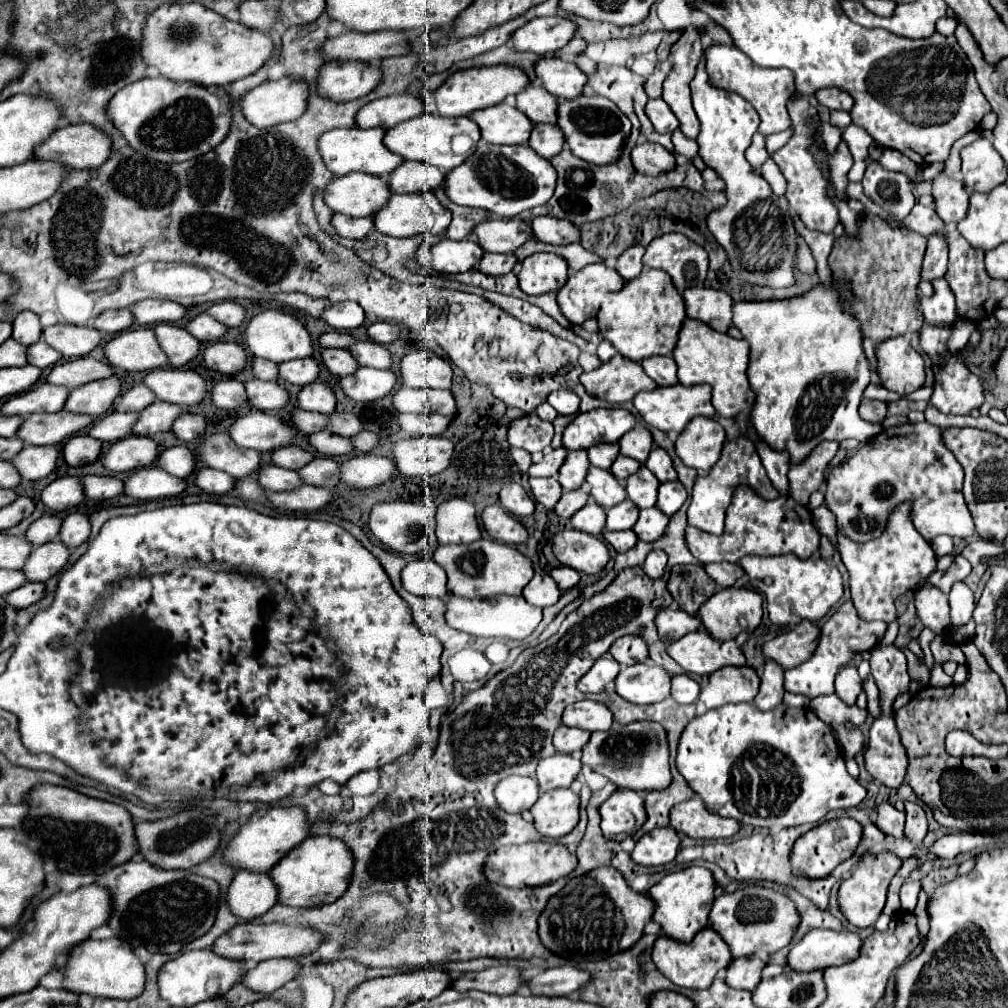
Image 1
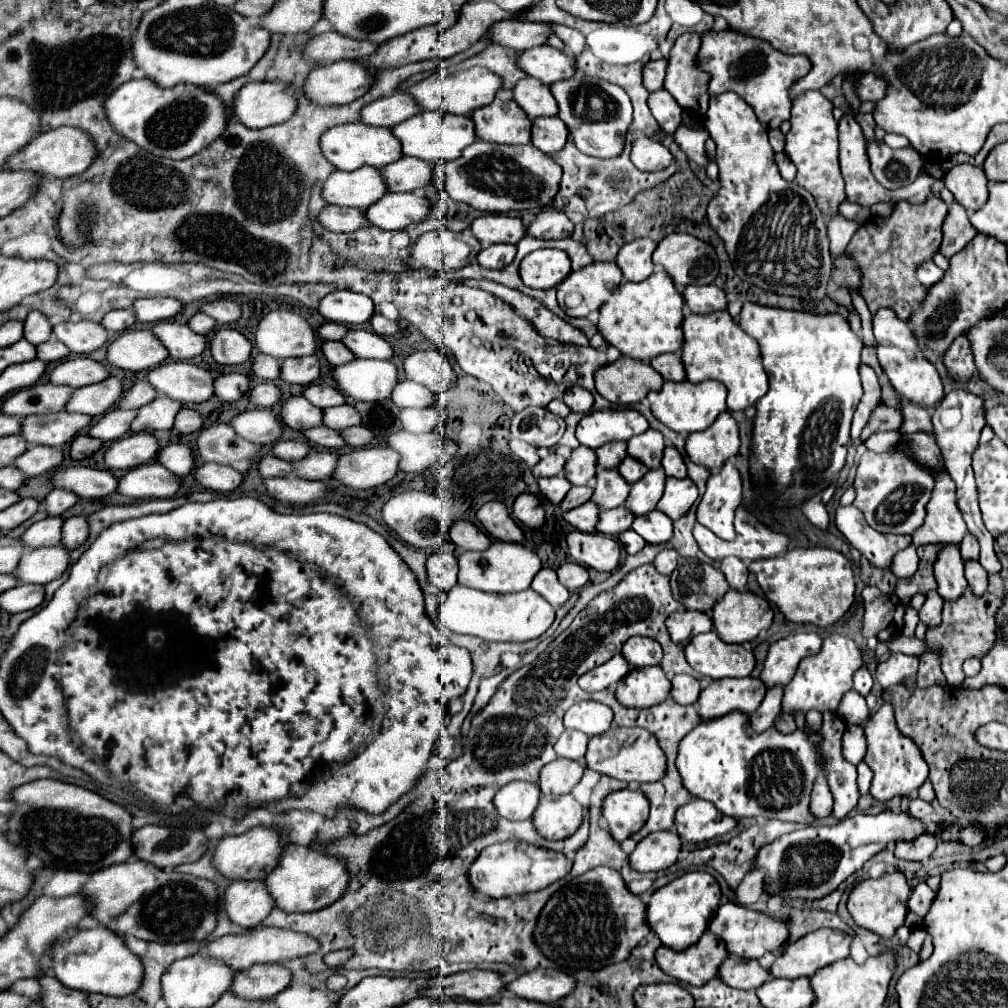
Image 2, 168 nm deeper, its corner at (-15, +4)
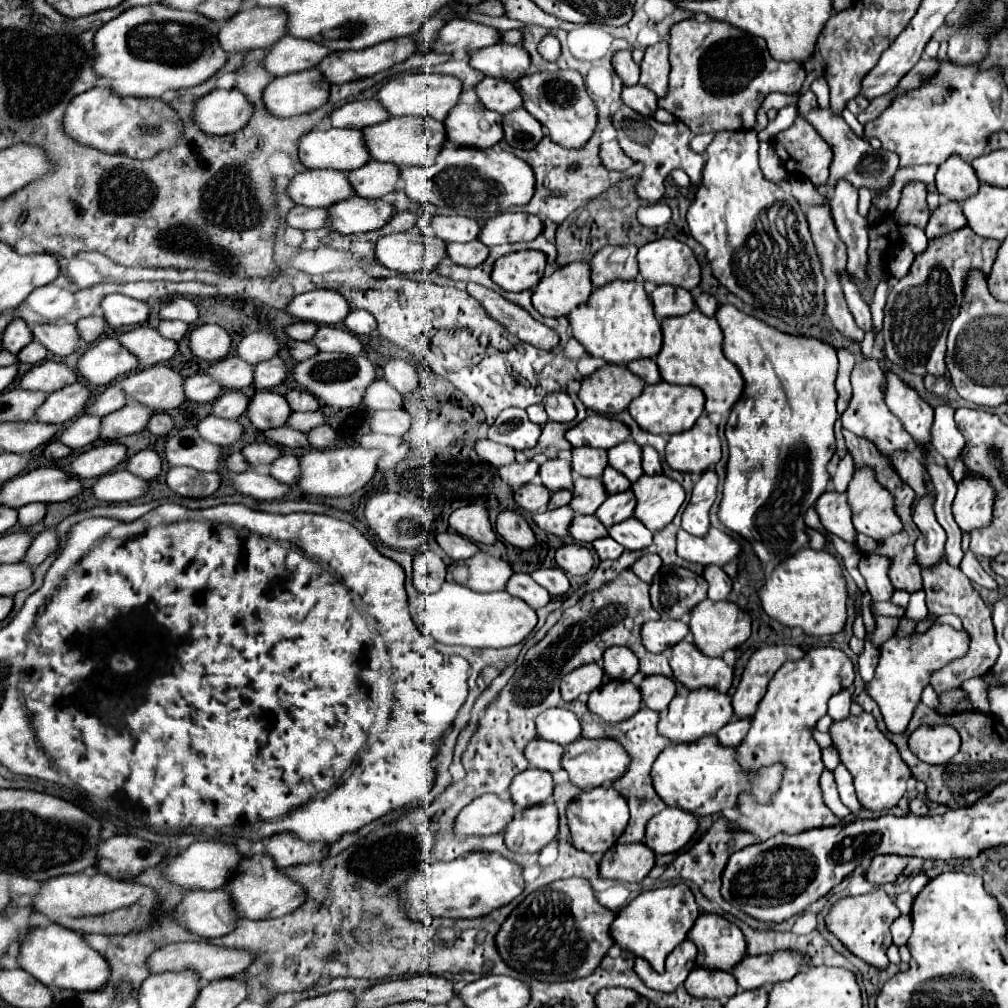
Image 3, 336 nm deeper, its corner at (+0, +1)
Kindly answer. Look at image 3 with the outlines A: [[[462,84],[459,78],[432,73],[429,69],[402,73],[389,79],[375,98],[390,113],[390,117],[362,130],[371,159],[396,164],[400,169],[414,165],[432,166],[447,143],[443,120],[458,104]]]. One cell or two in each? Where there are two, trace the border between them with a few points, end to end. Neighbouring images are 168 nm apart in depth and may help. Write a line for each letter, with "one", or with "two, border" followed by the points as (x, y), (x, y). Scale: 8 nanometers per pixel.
A: two, border (390, 117), (410, 114), (423, 115), (442, 122)

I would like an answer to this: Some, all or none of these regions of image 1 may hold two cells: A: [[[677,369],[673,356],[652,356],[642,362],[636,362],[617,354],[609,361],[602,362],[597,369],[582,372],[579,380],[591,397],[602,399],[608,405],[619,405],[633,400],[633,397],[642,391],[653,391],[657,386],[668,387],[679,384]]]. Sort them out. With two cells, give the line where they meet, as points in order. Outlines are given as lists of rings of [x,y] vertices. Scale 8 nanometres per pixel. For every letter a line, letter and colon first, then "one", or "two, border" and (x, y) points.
A: two, border (641, 362), (643, 370), (657, 385)

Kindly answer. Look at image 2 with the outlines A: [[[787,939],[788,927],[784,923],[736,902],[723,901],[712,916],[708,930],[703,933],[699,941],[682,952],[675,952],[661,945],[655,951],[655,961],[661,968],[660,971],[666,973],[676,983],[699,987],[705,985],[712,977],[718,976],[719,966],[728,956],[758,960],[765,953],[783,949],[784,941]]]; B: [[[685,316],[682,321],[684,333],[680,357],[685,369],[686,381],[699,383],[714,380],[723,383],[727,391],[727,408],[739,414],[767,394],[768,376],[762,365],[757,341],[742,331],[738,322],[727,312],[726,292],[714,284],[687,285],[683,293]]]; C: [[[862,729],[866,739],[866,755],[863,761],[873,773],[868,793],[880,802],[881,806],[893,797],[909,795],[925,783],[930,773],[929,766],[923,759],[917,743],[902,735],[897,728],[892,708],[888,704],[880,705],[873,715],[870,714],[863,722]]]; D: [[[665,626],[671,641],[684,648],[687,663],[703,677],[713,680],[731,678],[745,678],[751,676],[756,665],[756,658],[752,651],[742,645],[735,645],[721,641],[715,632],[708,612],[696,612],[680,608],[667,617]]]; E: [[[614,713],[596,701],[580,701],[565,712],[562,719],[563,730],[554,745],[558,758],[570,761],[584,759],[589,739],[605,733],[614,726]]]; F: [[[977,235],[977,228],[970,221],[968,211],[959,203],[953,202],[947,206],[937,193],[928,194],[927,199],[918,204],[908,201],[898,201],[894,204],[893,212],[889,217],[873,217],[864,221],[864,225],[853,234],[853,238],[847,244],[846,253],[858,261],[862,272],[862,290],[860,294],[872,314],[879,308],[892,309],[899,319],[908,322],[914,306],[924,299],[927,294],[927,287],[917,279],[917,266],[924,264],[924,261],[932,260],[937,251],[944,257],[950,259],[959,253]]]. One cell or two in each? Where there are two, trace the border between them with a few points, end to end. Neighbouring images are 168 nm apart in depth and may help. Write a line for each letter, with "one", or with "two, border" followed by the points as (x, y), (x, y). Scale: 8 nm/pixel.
A: two, border (707, 930), (710, 930), (719, 937), (729, 955)
B: two, border (725, 310), (719, 309), (704, 314), (687, 313)
C: one
D: two, border (713, 630), (700, 632), (682, 646)
E: two, border (563, 729), (570, 728), (584, 732), (589, 738)
F: two, border (948, 206), (941, 226), (939, 250)

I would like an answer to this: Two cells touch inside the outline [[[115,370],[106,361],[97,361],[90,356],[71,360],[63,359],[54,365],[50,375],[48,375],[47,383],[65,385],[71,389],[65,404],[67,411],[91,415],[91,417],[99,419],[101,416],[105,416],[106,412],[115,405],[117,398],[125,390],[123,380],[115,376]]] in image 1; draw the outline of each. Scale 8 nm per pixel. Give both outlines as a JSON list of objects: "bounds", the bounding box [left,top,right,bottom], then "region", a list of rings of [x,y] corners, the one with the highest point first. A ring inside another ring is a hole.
[{"bounds":[47,356,115,390],"region":[[[90,356],[71,360],[63,359],[54,365],[50,375],[48,375],[47,383],[65,385],[72,390],[79,385],[91,383],[91,381],[115,376],[115,370],[106,361],[97,361]]]},{"bounds":[65,376,124,419],"region":[[[118,376],[91,381],[71,390],[65,408],[99,419],[115,405],[124,390],[123,380]]]}]

